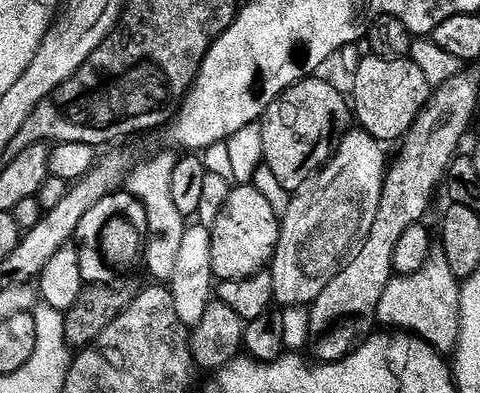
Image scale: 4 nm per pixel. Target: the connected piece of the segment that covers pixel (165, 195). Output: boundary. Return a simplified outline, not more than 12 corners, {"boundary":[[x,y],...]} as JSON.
{"boundary":[[175,153],[129,169],[125,191],[146,211],[144,261],[169,281],[187,221],[170,204]]}

